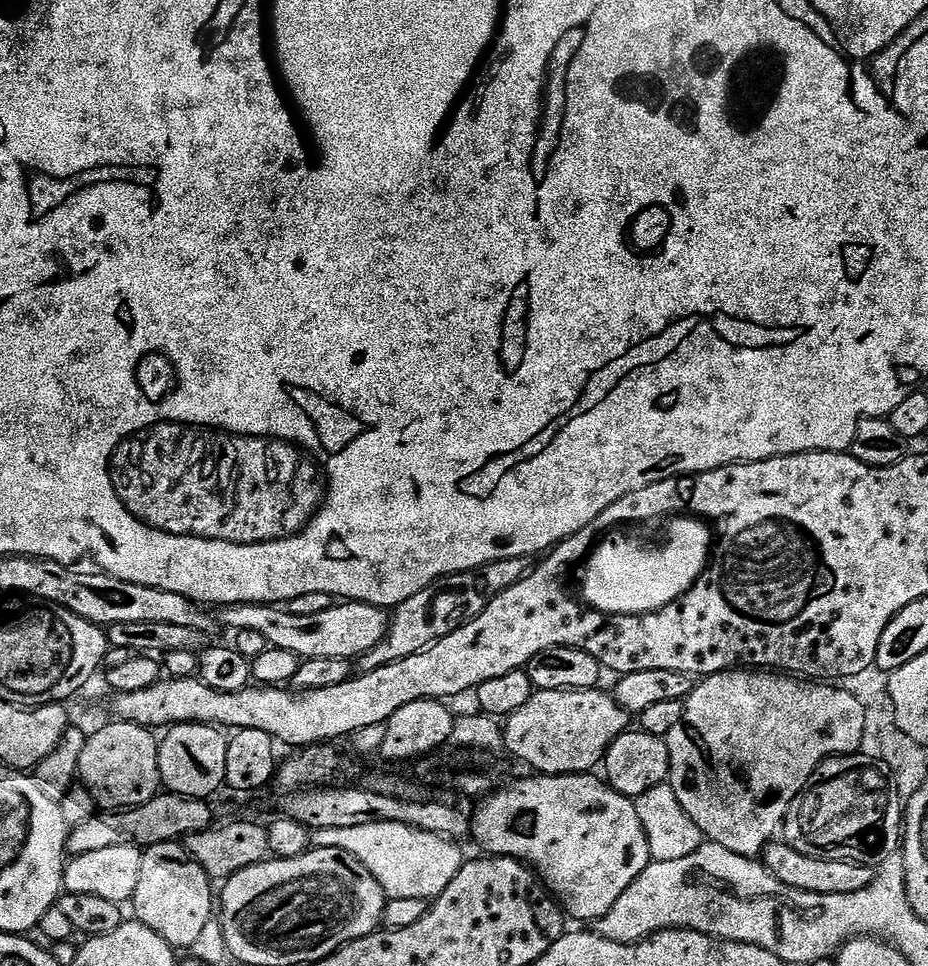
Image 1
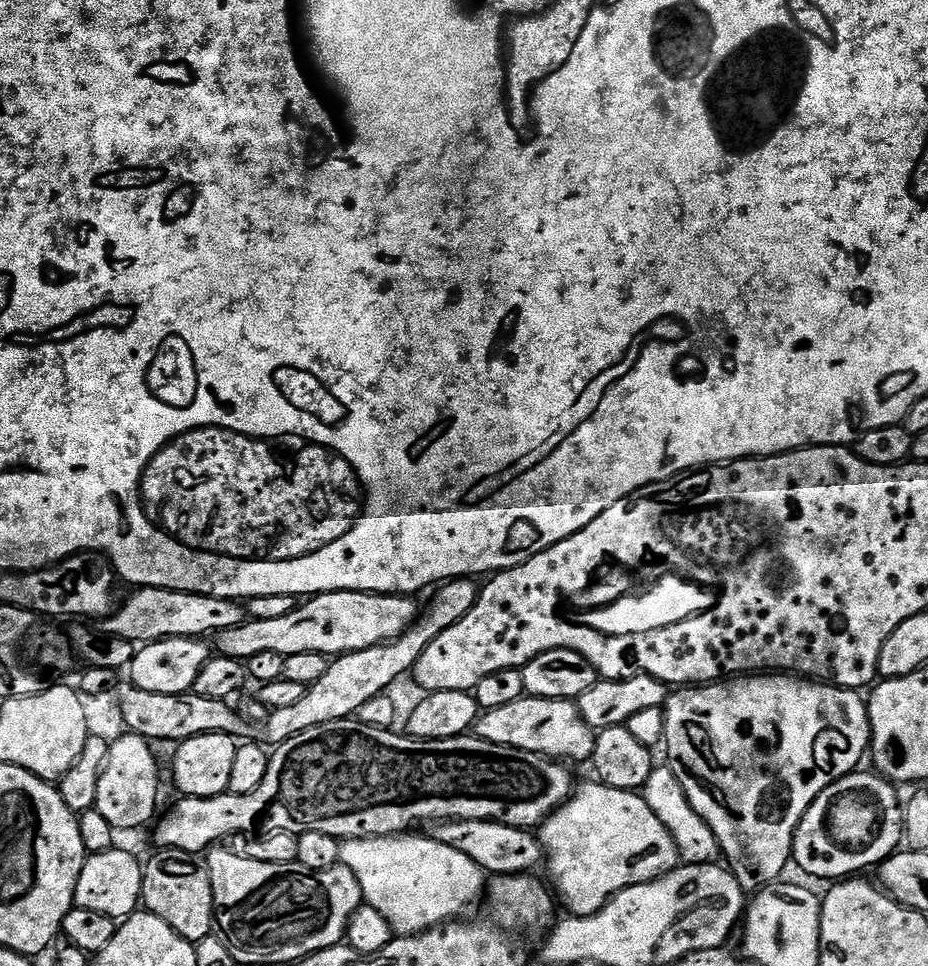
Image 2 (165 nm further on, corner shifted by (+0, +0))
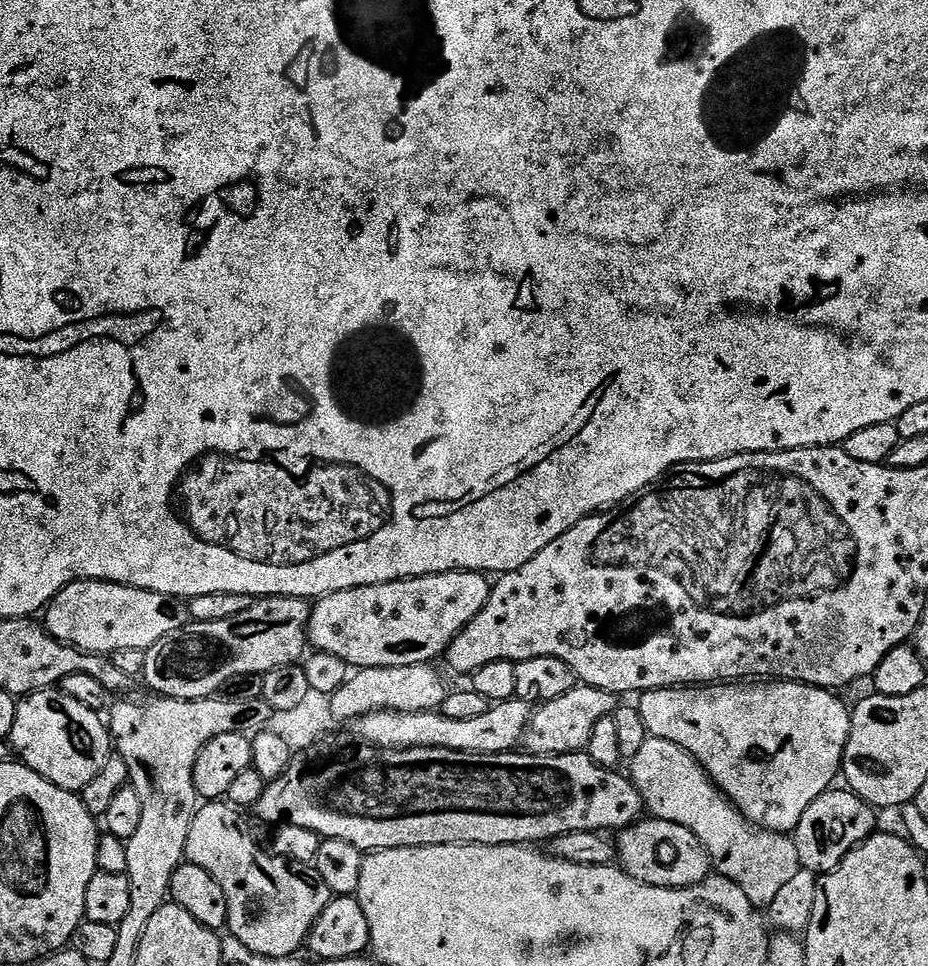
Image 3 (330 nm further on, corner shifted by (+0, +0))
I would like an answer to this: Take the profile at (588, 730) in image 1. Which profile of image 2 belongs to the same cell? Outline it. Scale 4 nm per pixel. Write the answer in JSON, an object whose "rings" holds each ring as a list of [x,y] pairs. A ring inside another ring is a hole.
{"rings":[[[527,694],[510,702],[510,706],[487,709],[474,725],[480,739],[503,748],[517,748],[523,752],[536,752],[553,760],[591,761],[596,745],[596,732],[580,717],[579,707],[570,700],[551,700]]]}

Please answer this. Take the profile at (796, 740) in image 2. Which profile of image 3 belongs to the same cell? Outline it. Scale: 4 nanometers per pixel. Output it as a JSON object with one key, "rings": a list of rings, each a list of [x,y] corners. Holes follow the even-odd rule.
{"rings":[[[793,680],[783,682],[717,682],[707,686],[677,686],[650,690],[639,697],[638,707],[642,714],[642,722],[646,722],[649,737],[657,740],[669,740],[678,746],[682,746],[682,750],[689,752],[703,768],[709,780],[720,789],[720,795],[731,800],[737,810],[747,818],[749,824],[757,828],[764,828],[767,832],[792,834],[795,833],[798,822],[802,822],[802,814],[806,814],[808,807],[822,793],[829,791],[835,785],[832,783],[838,780],[842,772],[846,742],[850,738],[852,714],[849,705],[844,705],[836,696],[839,695],[827,688],[815,688],[809,684],[796,684]]]}

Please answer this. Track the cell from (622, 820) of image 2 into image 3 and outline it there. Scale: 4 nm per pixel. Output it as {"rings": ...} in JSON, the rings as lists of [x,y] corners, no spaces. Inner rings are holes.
{"rings":[[[641,818],[635,824],[629,824],[619,836],[619,867],[640,884],[655,888],[689,888],[701,884],[713,871],[712,859],[698,838],[694,838],[686,826],[678,826],[673,820]]]}

